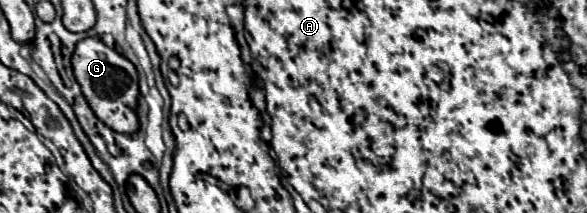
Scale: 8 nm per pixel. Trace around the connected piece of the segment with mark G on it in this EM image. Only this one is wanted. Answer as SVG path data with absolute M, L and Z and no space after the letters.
M84 38L76 44L76 50L72 54L72 68L74 68L74 76L78 80L78 84L82 86L82 94L88 100L90 108L94 110L94 114L112 130L122 132L122 134L132 134L138 130L138 118L136 118L136 102L138 102L138 74L134 64L116 48L106 46L100 38Z

